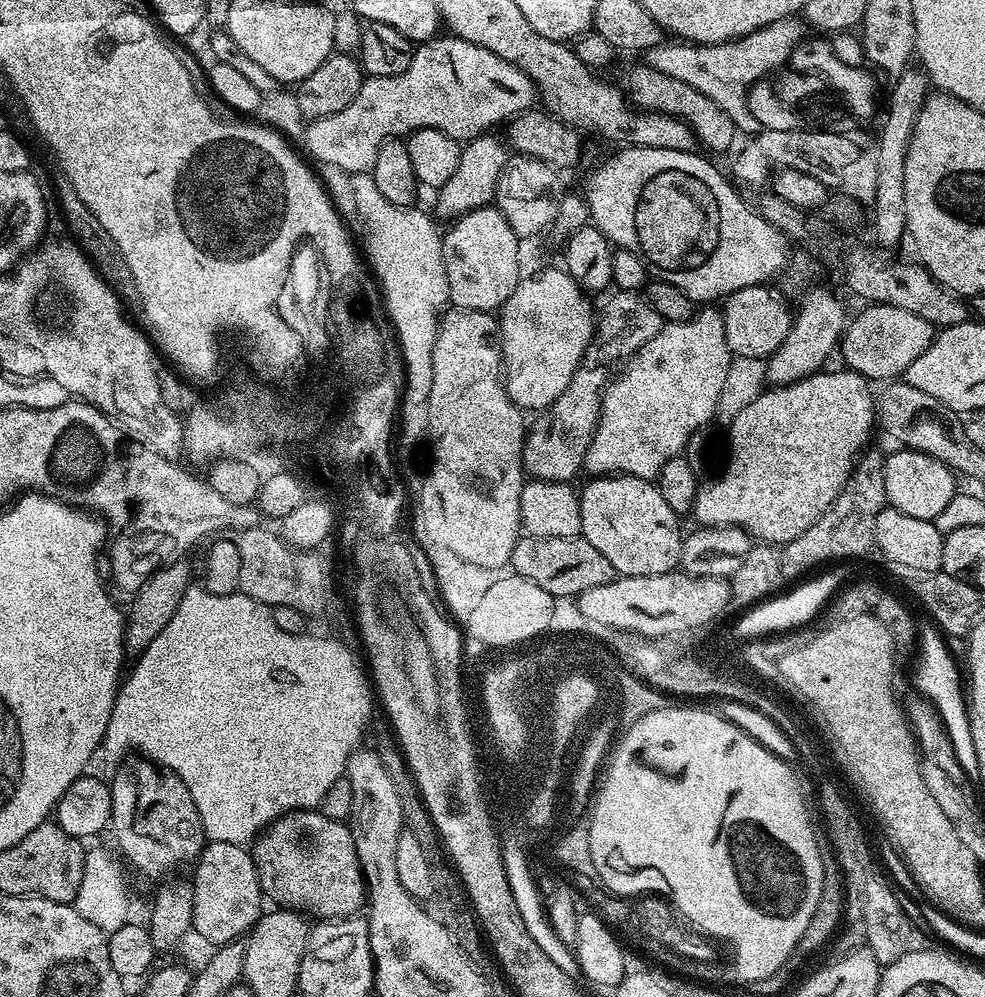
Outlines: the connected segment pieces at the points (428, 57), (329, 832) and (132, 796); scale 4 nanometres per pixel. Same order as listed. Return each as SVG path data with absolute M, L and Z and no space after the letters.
M444 34L421 43L412 53L410 66L402 74L368 76L354 102L350 102L346 110L338 110L338 114L311 121L304 140L314 159L332 168L341 168L347 174L368 172L374 166L376 151L390 138L407 138L418 130L429 128L442 130L442 134L450 134L450 138L467 142L495 129L492 128L495 124L503 125L519 112L529 111L537 100L535 82L522 74L518 66L498 58L498 54L490 54L490 50L482 50L482 46L474 46L474 42Z
M319 810L287 812L256 837L250 851L260 879L260 890L271 903L273 900L273 905L290 908L309 917L320 916L316 918L321 921L342 920L346 916L357 915L365 907L364 869L360 867L351 827L343 820L331 820Z
M128 758L116 768L116 773L110 776L110 787L112 789L112 822L110 825L110 832L116 835L116 844L120 847L120 852L141 872L144 876L149 876L155 882L163 881L165 878L171 877L175 868L180 868L183 864L191 865L196 857L200 855L201 850L204 849L206 837L204 835L204 827L202 826L202 818L198 814L198 806L194 806L194 798L190 798L190 790L186 790L186 782L182 782L182 778L178 778L176 772L164 768L161 764L153 764L147 758Z

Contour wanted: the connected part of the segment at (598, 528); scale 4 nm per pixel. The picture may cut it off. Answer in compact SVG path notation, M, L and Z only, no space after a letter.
M609 474L597 476L587 481L585 488L579 489L580 509L582 510L582 530L580 536L598 554L606 557L610 562L613 573L620 576L653 576L673 571L680 563L680 532L681 517L674 510L670 510L666 498L662 498L659 487L651 480L634 478L623 474Z

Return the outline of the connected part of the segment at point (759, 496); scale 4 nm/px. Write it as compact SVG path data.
M851 370L828 371L818 371L796 384L764 390L727 425L726 459L719 469L720 477L713 484L705 483L701 487L696 494L696 505L692 507L691 515L696 516L697 525L738 526L765 545L783 546L798 538L798 534L806 534L812 523L836 501L856 461L869 447L868 439L872 436L872 426L874 430L877 423L877 413L874 392L868 389L867 379Z

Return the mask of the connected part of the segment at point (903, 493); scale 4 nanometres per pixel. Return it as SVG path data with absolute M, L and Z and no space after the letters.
M896 450L884 462L884 485L886 486L887 507L898 510L902 514L910 514L910 518L936 521L942 510L958 493L956 481L958 476L938 458L928 453L911 450Z

